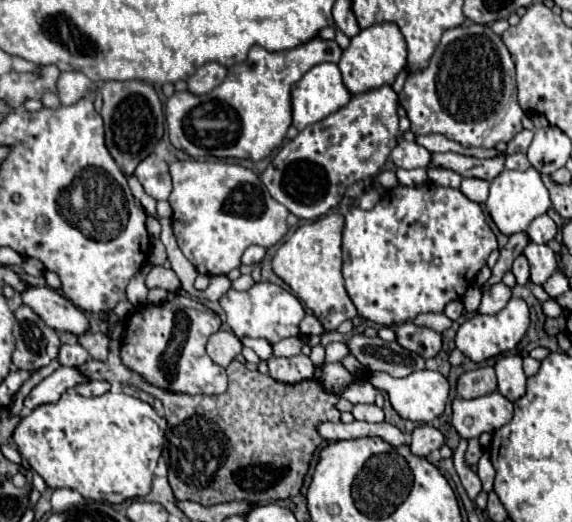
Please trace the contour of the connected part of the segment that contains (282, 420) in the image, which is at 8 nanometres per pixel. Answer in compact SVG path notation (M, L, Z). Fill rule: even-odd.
M111 340L107 362L87 362L79 370L91 380L133 384L163 402L171 490L177 500L193 500L201 506L231 500L249 500L259 506L295 496L303 486L309 458L321 442L315 426L325 420L339 422L339 410L335 408L339 396L325 392L315 378L283 384L247 370L239 360L227 366L229 386L219 396L177 394L147 384L143 376L123 364L117 340Z

